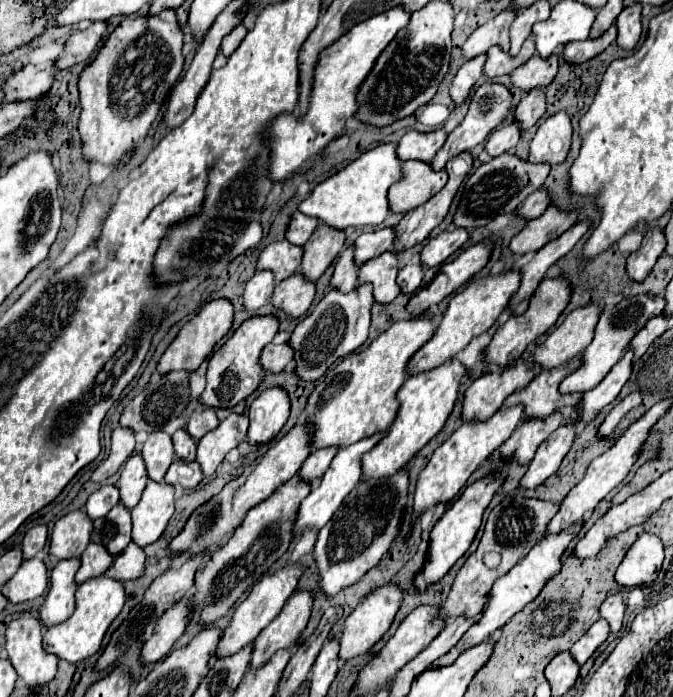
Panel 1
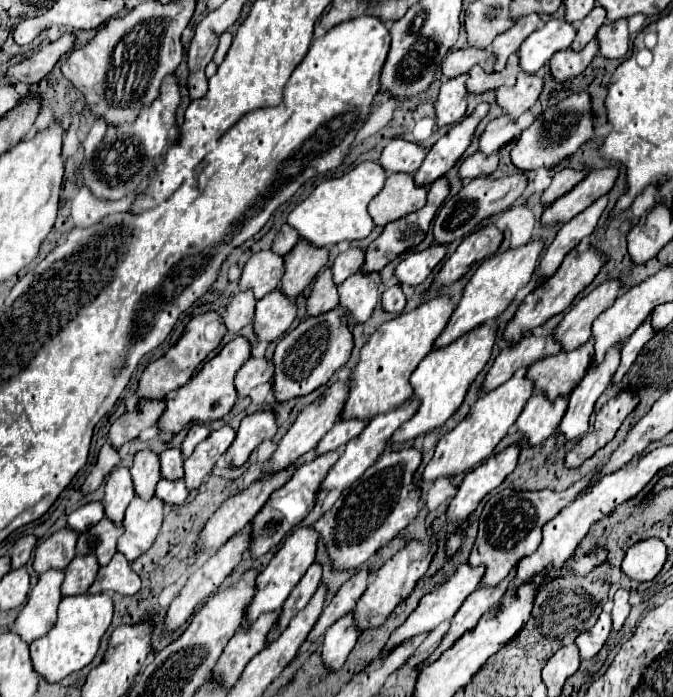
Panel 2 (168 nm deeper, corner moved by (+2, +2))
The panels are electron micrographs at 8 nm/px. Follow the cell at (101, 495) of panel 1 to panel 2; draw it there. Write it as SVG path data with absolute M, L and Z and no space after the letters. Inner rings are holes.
M90 502L90 504L80 506L78 510L74 510L74 512L68 516L68 528L74 530L76 534L84 534L84 532L88 532L92 526L96 526L102 518L104 518L102 502Z

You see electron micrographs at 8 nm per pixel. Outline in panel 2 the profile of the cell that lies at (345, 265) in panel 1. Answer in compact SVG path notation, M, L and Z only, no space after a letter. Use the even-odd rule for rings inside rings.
M326 268L316 276L312 292L306 300L306 312L308 316L320 316L324 312L334 310L336 306L338 306L338 292L334 282L330 282L330 268Z

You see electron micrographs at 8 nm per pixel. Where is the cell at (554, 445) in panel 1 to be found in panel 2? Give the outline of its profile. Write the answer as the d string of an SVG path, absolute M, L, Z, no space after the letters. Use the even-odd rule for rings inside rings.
M614 344L604 360L596 366L592 366L586 376L580 380L580 384L572 390L570 394L570 406L560 422L560 436L558 436L558 444L566 444L568 440L586 434L588 430L588 418L594 410L594 402L598 400L598 396L606 390L606 386L610 384L614 372L618 370L620 364L620 348L622 344Z

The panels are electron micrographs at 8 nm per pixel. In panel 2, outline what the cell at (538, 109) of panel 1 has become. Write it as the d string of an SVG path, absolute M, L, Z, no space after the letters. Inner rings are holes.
M500 116L500 118L492 120L492 122L484 128L484 132L480 134L480 138L478 138L478 144L480 144L478 150L480 150L482 154L490 156L490 154L498 152L504 144L516 140L516 138L520 136L520 132L522 132L522 130L520 130L514 122L506 122L506 118Z

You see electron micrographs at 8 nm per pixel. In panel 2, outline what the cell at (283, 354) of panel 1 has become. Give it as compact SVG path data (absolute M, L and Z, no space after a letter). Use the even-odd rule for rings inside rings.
M250 358L238 370L238 374L234 378L238 396L248 396L248 392L254 386L260 386L260 384L272 380L272 372L274 372L274 366L272 366L272 362L266 362L266 358Z

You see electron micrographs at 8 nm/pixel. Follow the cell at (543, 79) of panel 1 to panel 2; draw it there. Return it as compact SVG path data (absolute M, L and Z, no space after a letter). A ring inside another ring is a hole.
M518 74L518 80L512 88L496 90L496 104L502 108L502 112L510 120L518 120L522 112L532 108L532 104L538 100L542 92L542 78L538 74Z

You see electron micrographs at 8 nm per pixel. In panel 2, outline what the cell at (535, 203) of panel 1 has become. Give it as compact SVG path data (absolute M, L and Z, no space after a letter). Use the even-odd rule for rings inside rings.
M564 168L564 170L556 172L554 178L552 178L552 184L542 194L542 202L552 204L554 200L558 200L566 192L570 192L580 180L584 180L586 174L588 174L588 170L576 170L576 168Z

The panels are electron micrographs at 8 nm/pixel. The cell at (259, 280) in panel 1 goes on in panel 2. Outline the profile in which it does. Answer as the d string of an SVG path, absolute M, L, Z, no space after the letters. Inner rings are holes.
M238 292L232 302L228 304L226 308L226 316L224 316L224 324L226 324L226 330L228 334L238 334L246 324L252 322L254 318L254 296L252 294L242 294Z

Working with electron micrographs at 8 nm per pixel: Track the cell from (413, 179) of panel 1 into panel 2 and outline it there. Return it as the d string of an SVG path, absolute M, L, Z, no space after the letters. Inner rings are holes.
M390 174L384 188L368 204L368 214L376 226L386 226L426 204L428 188L416 186L410 174Z

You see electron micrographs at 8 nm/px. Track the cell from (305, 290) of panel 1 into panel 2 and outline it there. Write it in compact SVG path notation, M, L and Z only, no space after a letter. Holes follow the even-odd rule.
M278 290L266 294L266 298L258 300L254 314L254 334L260 342L274 342L296 318L296 304L290 298L282 298Z

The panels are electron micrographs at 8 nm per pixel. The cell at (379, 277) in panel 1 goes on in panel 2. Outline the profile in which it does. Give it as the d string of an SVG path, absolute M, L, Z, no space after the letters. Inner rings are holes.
M358 272L338 286L340 306L348 312L348 326L362 324L370 318L374 306L380 302L378 286L380 286L378 272L368 276Z

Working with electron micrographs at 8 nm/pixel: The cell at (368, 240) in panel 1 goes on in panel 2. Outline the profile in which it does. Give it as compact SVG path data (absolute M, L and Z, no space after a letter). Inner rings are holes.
M350 248L350 250L342 252L332 264L334 284L342 284L348 276L356 274L362 266L362 256L364 256L364 250L358 250L358 248Z

